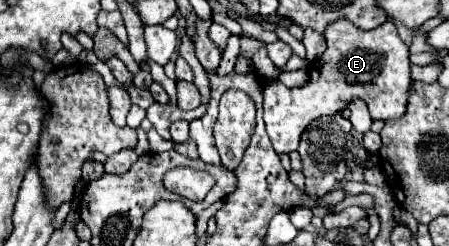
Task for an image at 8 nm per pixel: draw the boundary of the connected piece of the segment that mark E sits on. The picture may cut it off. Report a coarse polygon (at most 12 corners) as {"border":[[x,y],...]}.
{"border":[[391,21],[325,29],[303,87],[265,85],[277,153],[363,99],[373,119],[409,105],[409,49]]}

